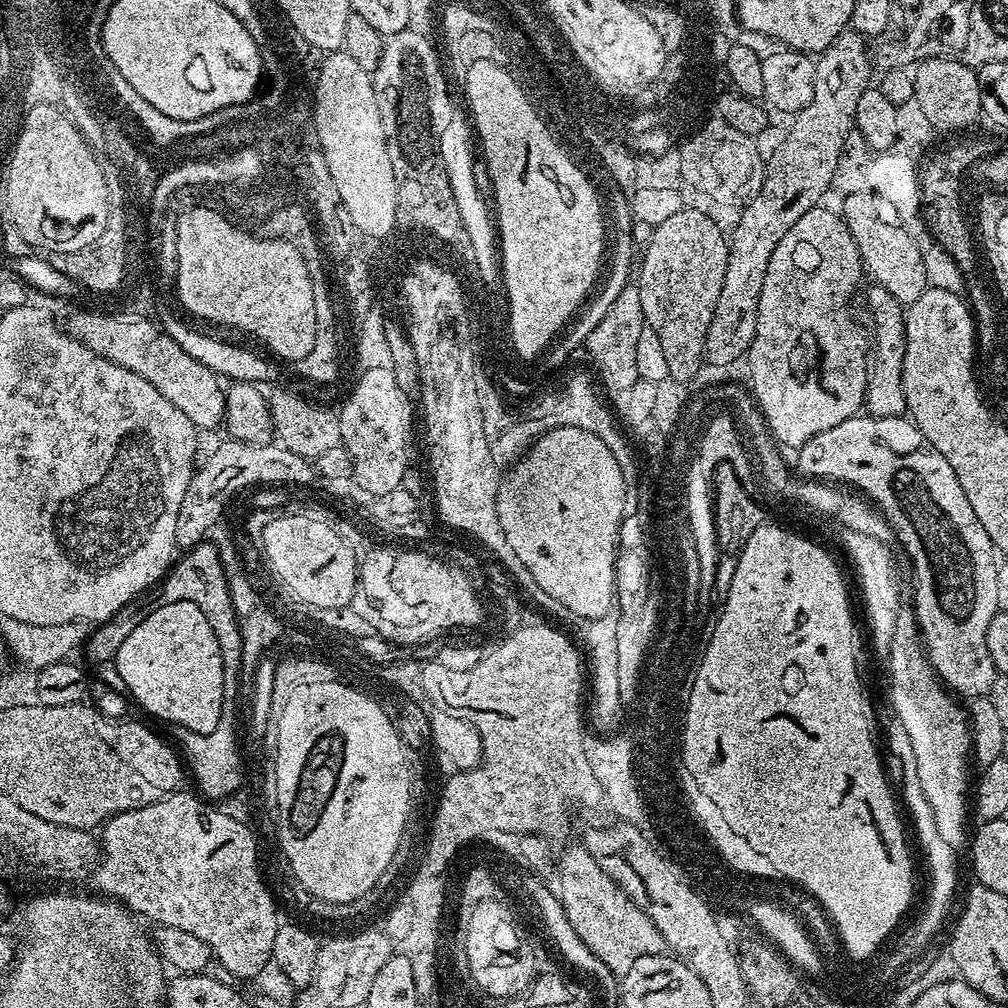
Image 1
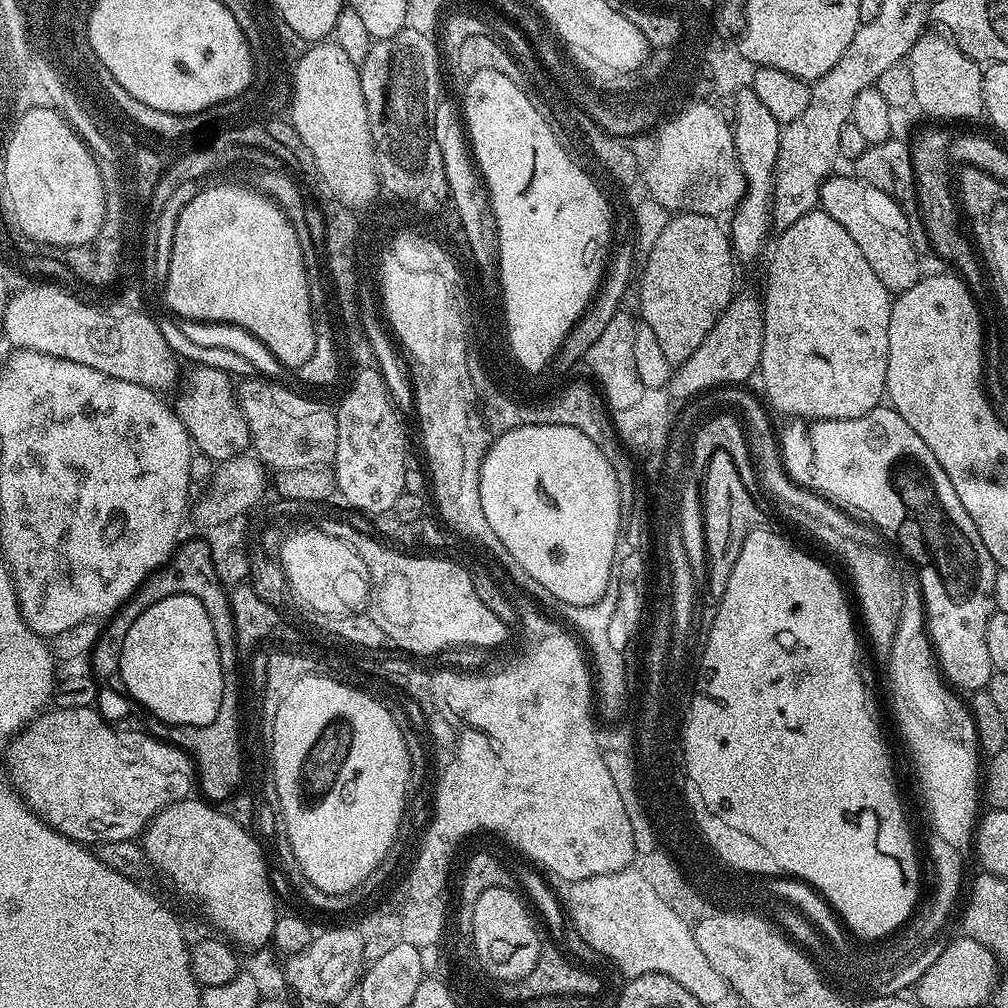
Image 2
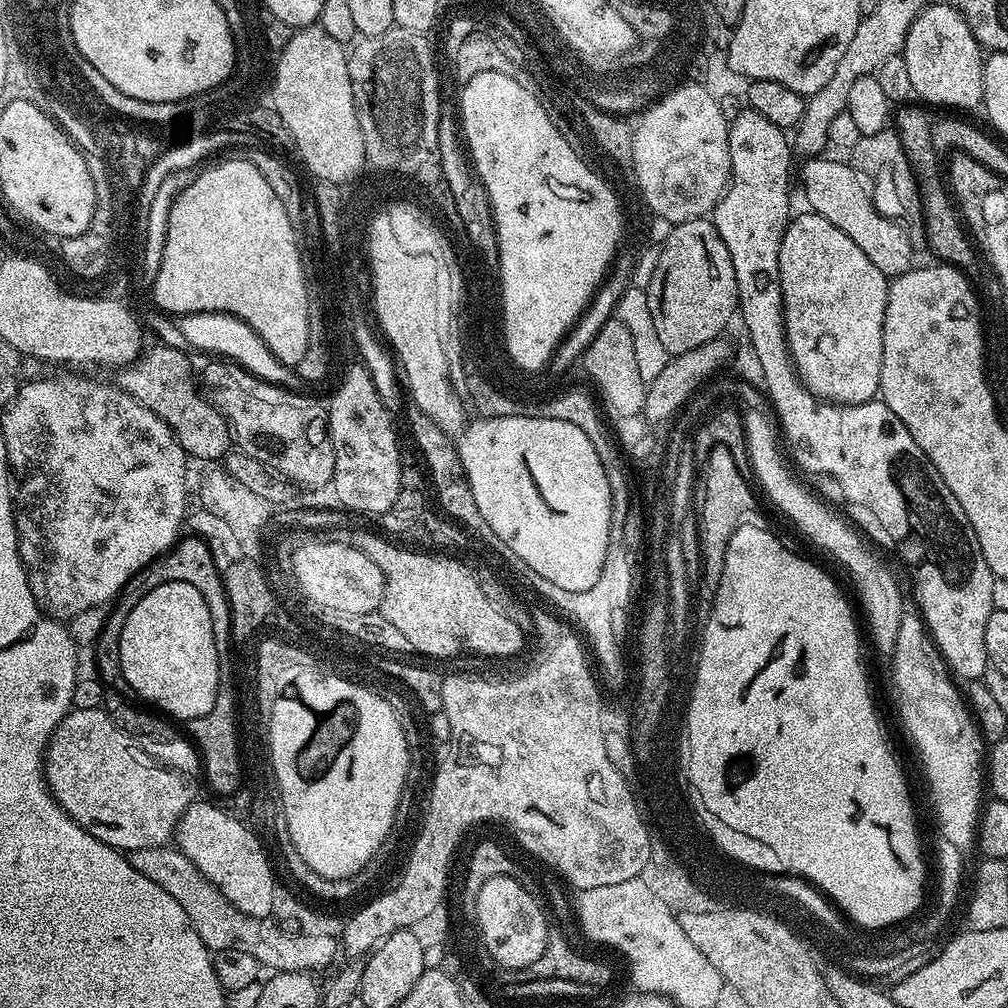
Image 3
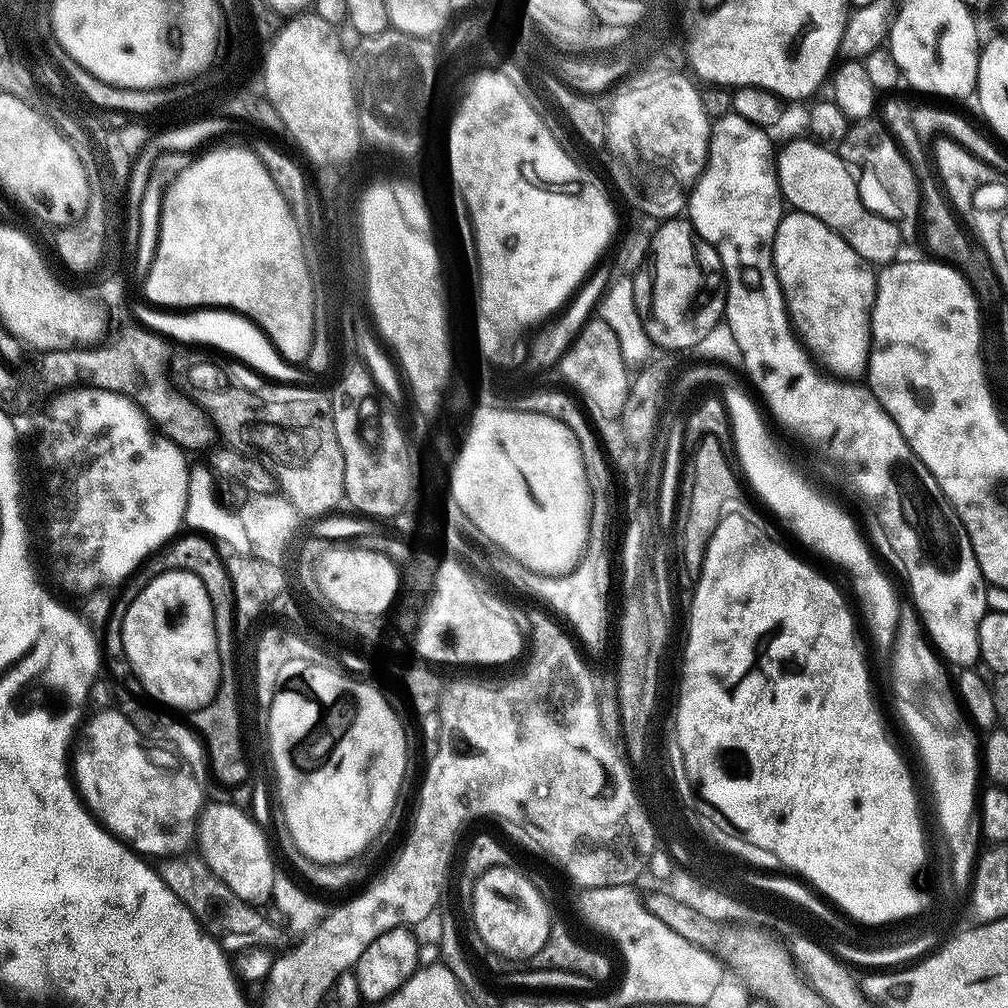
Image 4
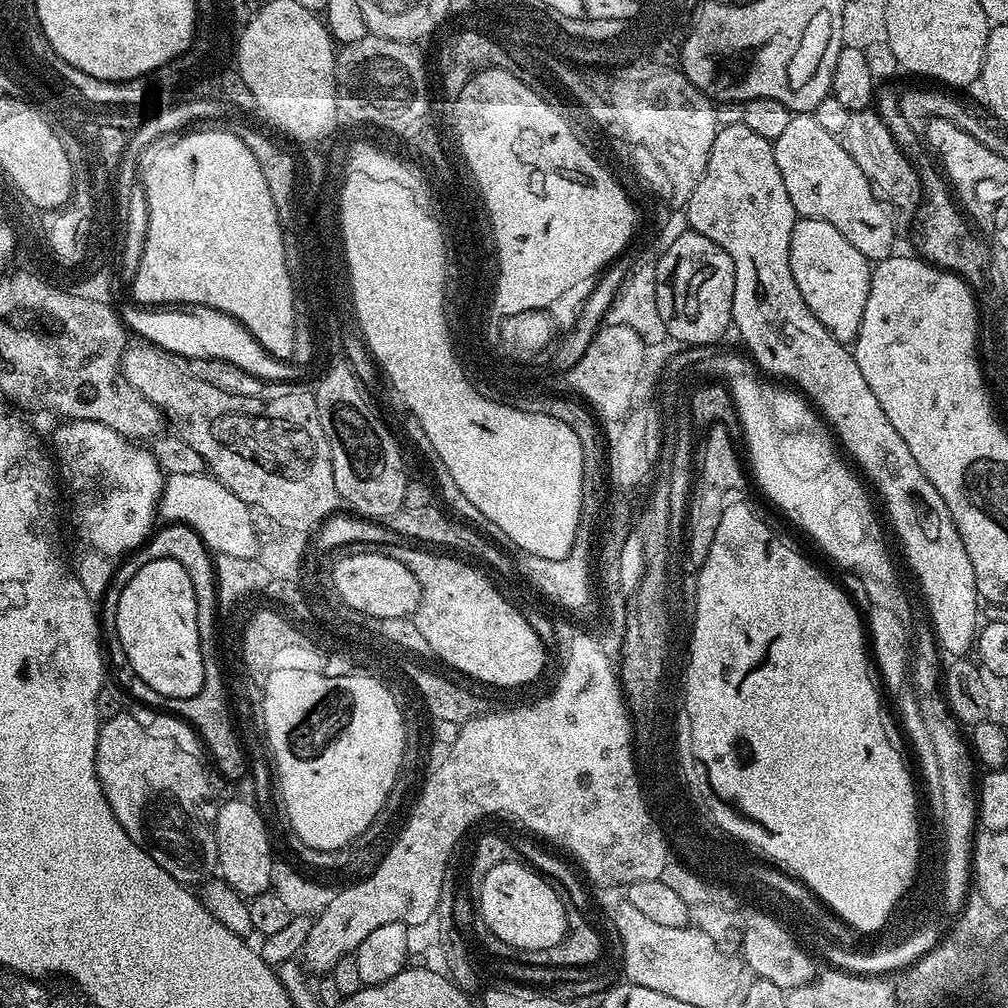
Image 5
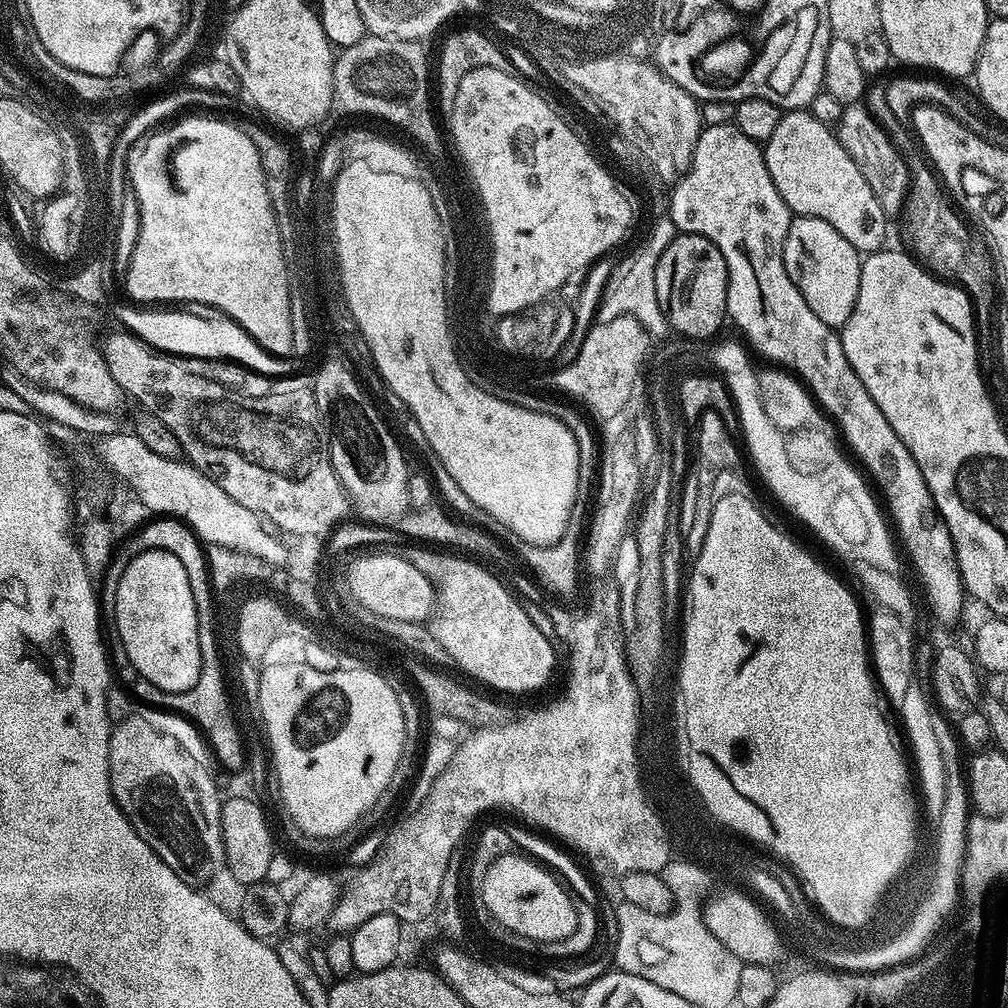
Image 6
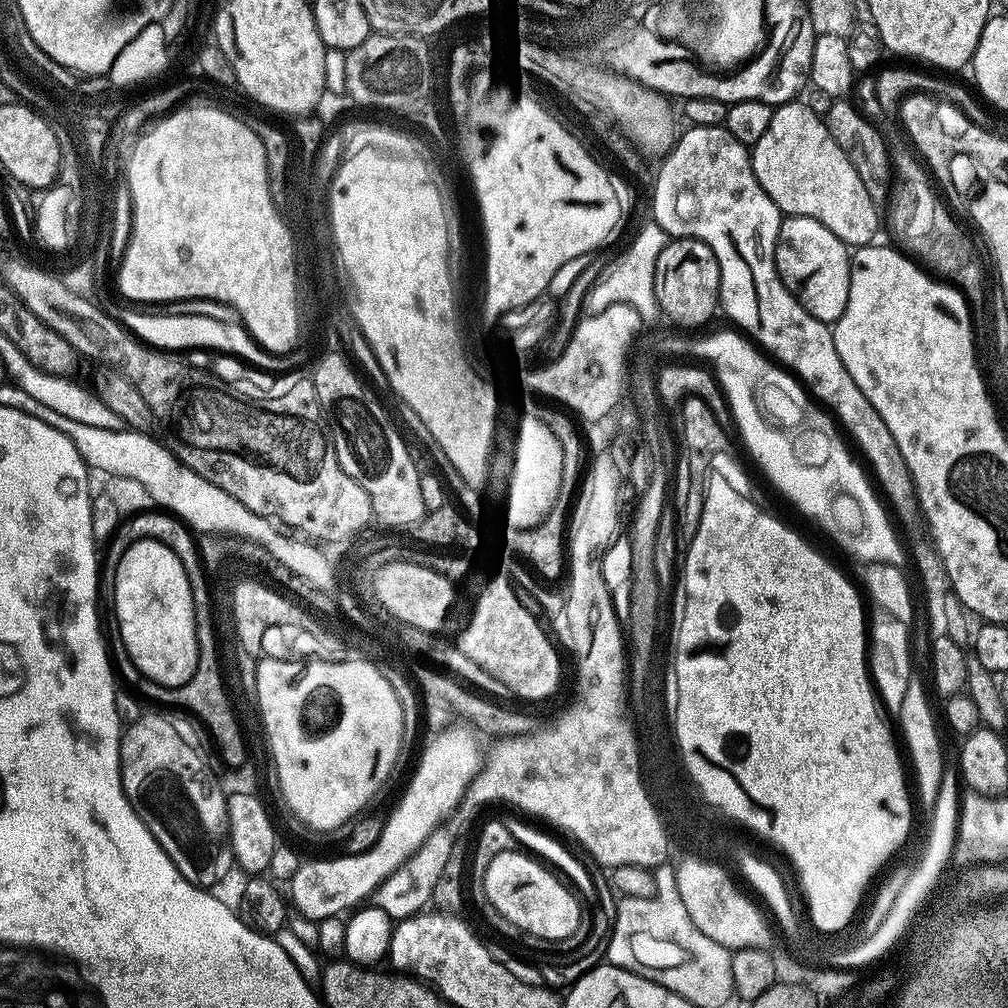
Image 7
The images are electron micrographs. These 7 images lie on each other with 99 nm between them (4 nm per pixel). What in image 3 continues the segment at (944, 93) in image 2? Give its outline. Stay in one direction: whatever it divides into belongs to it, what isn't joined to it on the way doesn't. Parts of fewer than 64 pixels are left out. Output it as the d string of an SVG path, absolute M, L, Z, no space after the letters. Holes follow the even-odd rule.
M929 3L910 26L902 55L917 97L948 108L972 108L983 101L985 57L959 7Z

